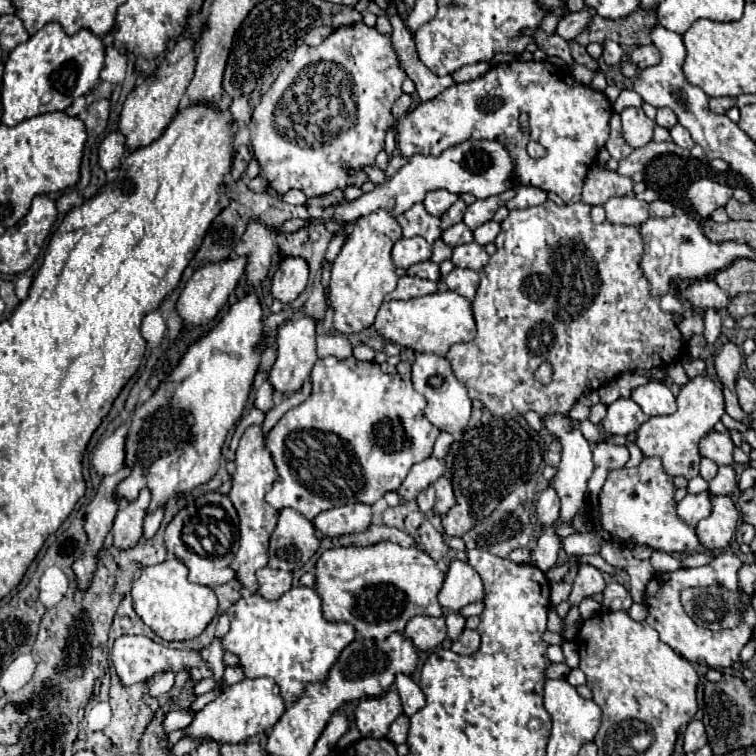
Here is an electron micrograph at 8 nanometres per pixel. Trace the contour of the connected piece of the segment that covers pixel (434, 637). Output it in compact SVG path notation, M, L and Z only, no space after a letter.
M414 616L404 628L404 638L412 640L418 650L434 650L446 638L446 622L444 616Z

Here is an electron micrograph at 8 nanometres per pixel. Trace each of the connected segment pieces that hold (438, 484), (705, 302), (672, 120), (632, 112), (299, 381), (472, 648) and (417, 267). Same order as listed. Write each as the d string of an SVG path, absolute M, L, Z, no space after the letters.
M440 476L434 482L434 488L436 488L436 506L434 506L432 512L438 512L438 514L444 516L454 506L454 502L456 502L452 484L450 484L450 480L446 476Z
M710 278L690 284L682 294L688 296L696 306L710 306L716 310L724 310L728 304L728 294Z
M658 108L658 112L656 112L656 124L658 124L658 126L670 130L676 122L678 122L678 120L676 120L676 116L674 116L674 112L672 112L670 108Z
M626 108L622 114L622 132L632 148L646 146L654 134L654 120L650 120L642 108Z
M310 316L288 320L278 330L278 358L270 370L268 380L274 386L274 390L280 394L296 392L302 388L304 380L310 376L310 370L316 360L318 360L318 356L316 356L316 320Z
M464 630L458 640L452 642L452 652L456 654L474 654L478 650L478 644L480 644L480 636L476 630Z
M424 260L424 262L418 262L414 266L410 266L406 270L410 276L416 276L416 278L426 278L426 280L432 280L432 282L438 282L440 278L440 268L436 262L432 260Z

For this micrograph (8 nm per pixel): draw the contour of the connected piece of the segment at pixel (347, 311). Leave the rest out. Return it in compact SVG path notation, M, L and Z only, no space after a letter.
M390 208L376 210L368 216L358 218L346 242L334 260L330 278L330 302L334 308L334 328L342 334L354 334L370 328L384 302L384 296L396 288L398 276L392 262L390 250L396 240L402 238L402 228L392 216Z

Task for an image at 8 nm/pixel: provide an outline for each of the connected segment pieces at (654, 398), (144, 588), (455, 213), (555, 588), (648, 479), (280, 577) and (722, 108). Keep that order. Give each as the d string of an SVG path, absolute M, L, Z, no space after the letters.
M648 382L632 392L632 400L646 416L668 416L676 412L676 398L662 382Z
M178 558L144 568L132 584L132 598L134 610L142 622L168 642L198 638L218 614L218 600L214 590L210 586L192 584L188 580L188 568Z
M456 202L456 204L452 204L452 206L442 214L442 218L440 218L440 220L442 220L442 222L440 222L440 228L442 228L442 230L448 230L450 226L462 222L464 210L466 210L466 204L464 204L464 202Z
M566 580L552 582L552 584L550 584L550 602L552 602L554 606L558 606L560 602L568 600L570 592L572 592L572 584L570 584L570 582L566 582Z
M656 456L642 458L636 468L618 468L612 470L598 494L598 500L590 504L590 518L596 528L602 528L610 534L610 540L626 548L646 544L660 552L694 552L700 542L696 538L696 528L686 524L676 514L676 486L674 476L670 476L662 460Z
M266 566L266 568L260 568L256 576L260 582L258 594L264 596L266 600L276 600L292 588L292 574L288 570L274 570Z
M724 96L724 98L710 98L710 110L716 114L726 114L734 106L734 100Z

